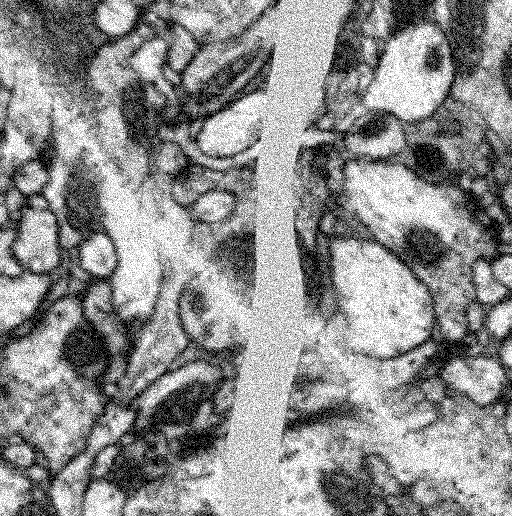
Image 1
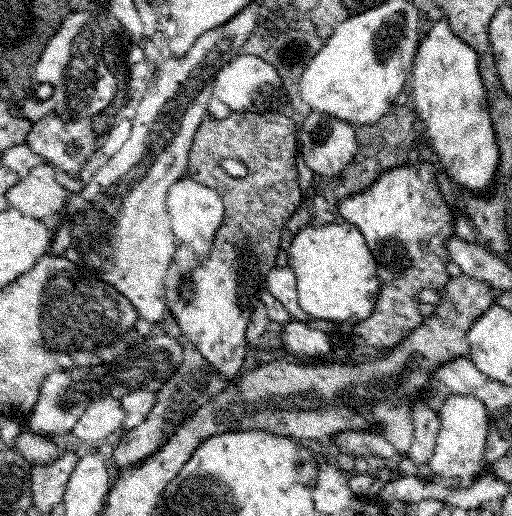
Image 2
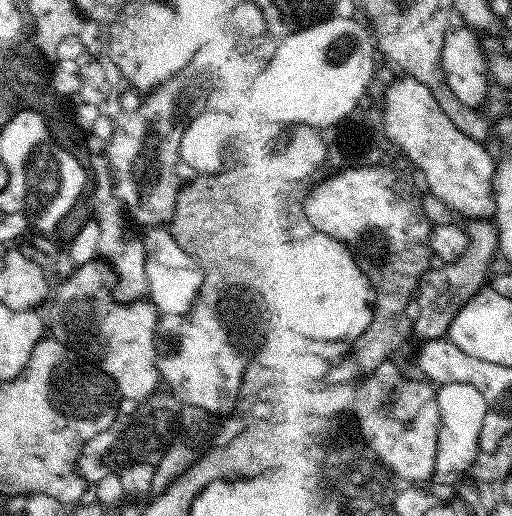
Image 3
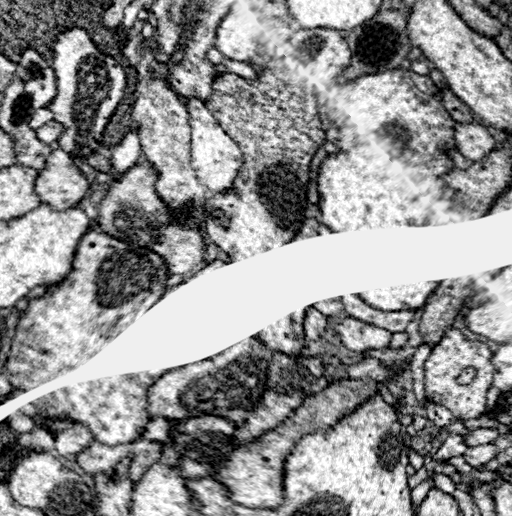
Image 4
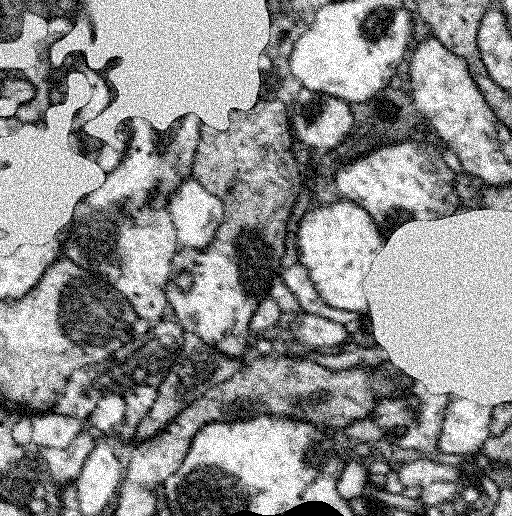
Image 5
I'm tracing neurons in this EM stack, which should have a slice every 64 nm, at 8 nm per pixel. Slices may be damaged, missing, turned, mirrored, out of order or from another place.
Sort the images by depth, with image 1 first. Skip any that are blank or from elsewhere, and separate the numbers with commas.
1, 4, 3, 5, 2

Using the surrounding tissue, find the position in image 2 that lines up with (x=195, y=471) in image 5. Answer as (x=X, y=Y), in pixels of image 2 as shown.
(x=188, y=480)

